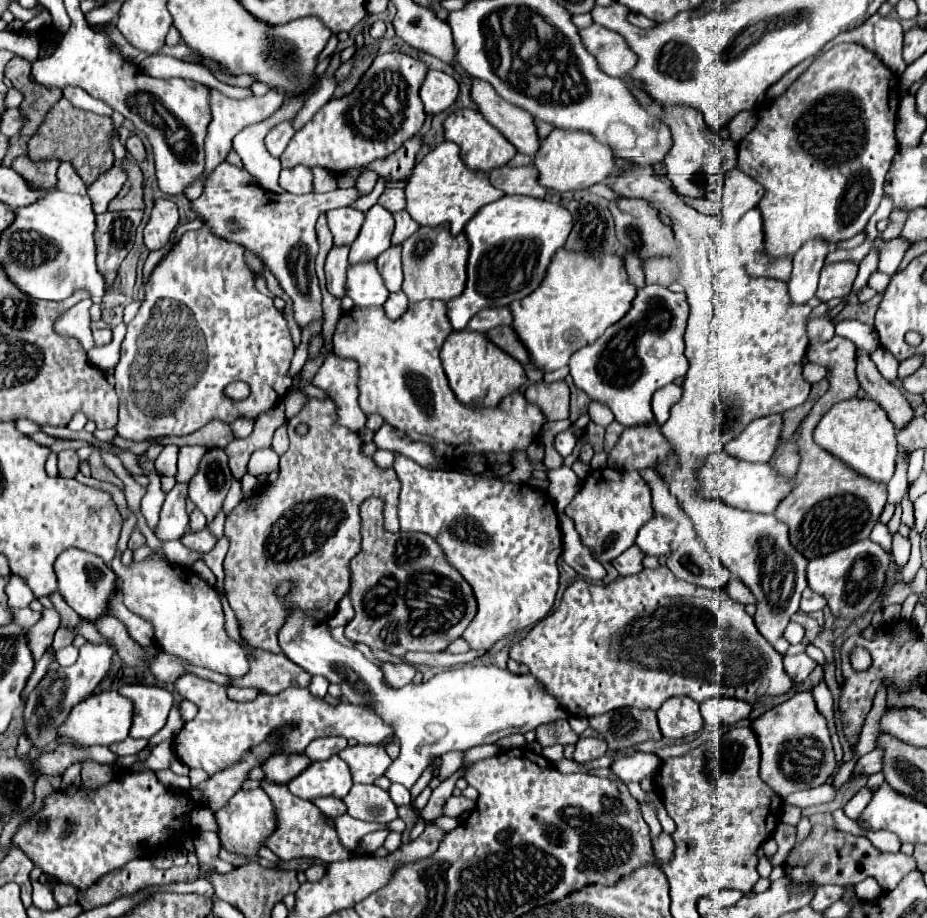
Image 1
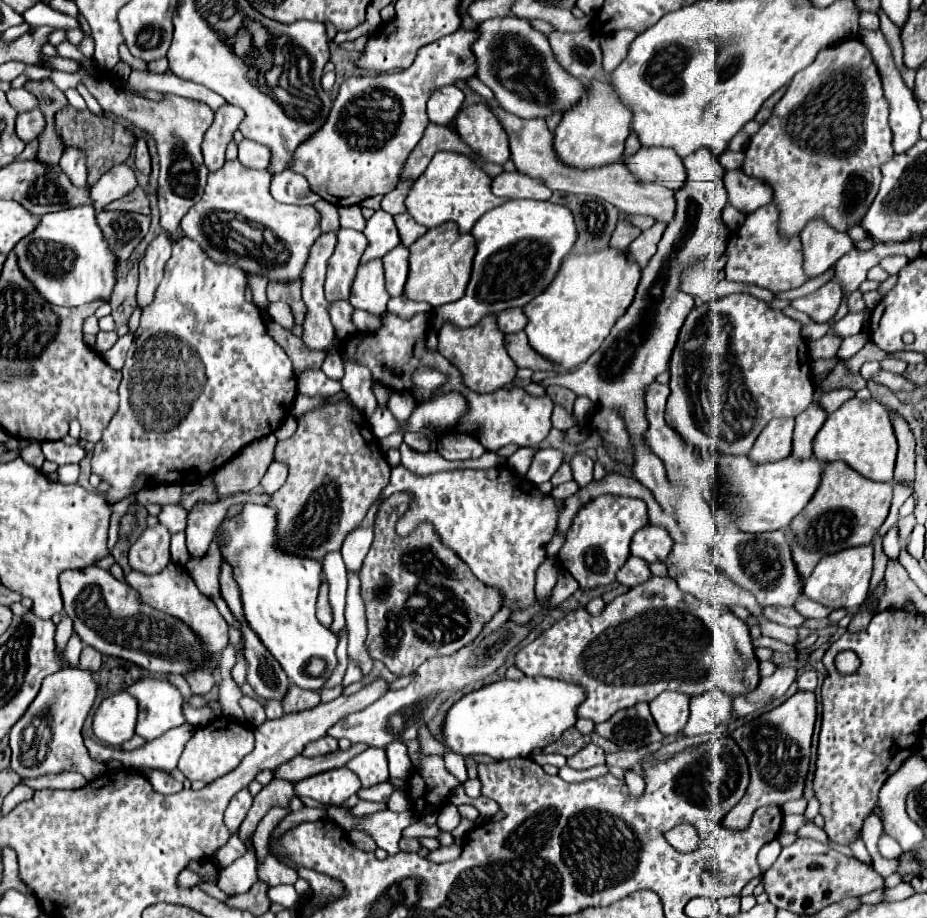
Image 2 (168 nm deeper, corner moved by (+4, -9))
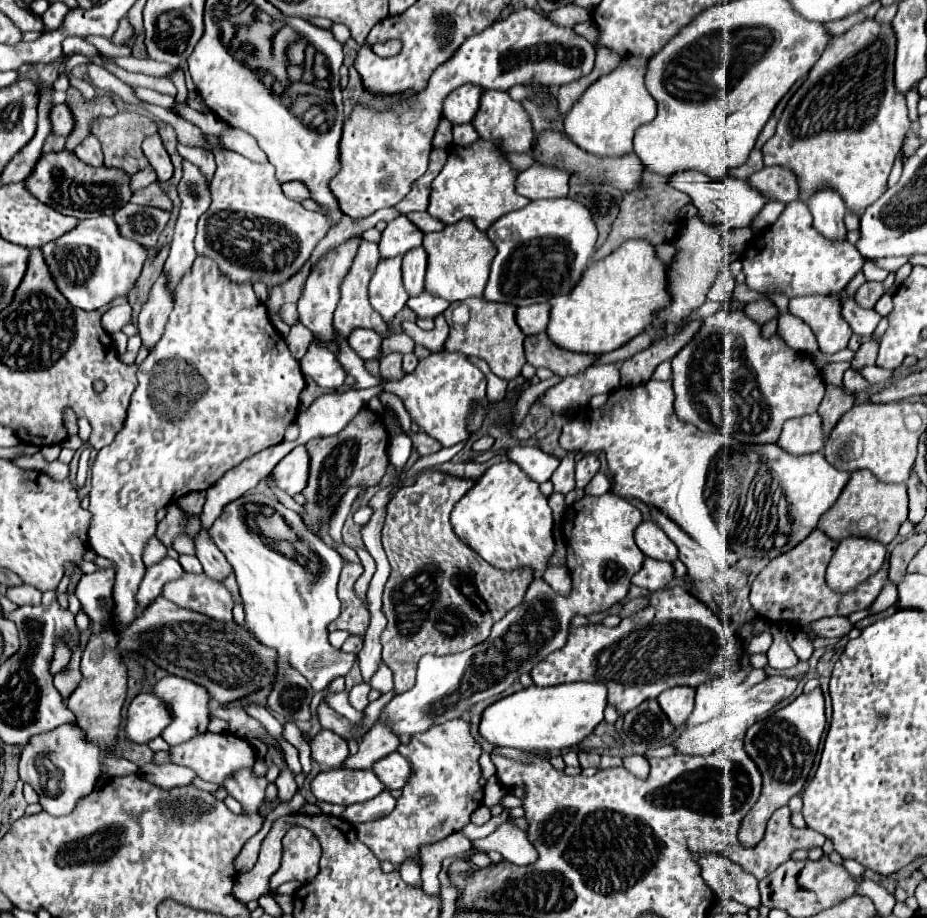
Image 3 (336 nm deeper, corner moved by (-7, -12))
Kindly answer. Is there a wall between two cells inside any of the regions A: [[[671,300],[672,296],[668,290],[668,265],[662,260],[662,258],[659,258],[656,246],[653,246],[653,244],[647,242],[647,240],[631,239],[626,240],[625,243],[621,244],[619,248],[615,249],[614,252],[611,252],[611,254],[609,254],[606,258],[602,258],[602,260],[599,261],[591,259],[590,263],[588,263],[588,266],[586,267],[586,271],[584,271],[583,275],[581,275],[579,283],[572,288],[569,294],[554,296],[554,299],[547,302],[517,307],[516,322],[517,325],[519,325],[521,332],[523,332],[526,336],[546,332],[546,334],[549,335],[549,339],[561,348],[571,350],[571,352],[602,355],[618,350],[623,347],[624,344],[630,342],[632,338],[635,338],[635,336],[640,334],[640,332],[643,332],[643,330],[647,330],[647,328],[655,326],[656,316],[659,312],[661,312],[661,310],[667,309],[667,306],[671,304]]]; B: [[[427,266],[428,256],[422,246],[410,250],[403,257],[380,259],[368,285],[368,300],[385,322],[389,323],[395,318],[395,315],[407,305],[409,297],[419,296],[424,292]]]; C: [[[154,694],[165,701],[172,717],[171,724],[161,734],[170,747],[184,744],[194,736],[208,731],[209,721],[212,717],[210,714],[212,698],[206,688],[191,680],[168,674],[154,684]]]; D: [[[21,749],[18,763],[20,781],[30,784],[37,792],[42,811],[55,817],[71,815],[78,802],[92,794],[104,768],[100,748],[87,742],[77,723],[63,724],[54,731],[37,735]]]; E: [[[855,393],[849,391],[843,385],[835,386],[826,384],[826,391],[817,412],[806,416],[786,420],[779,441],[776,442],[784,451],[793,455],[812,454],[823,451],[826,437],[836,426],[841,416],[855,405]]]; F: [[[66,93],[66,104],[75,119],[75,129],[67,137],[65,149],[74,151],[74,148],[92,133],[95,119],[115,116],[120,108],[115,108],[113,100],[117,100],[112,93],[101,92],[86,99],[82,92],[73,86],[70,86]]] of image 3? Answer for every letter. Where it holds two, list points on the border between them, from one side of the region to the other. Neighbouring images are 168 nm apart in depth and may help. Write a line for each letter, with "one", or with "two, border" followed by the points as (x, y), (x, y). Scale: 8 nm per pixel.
A: two, border (550, 301), (549, 316), (546, 331)
B: two, border (402, 257), (401, 280), (404, 290), (409, 296)
C: one
D: one
E: two, border (817, 412), (822, 420), (822, 430), (825, 437)
F: one

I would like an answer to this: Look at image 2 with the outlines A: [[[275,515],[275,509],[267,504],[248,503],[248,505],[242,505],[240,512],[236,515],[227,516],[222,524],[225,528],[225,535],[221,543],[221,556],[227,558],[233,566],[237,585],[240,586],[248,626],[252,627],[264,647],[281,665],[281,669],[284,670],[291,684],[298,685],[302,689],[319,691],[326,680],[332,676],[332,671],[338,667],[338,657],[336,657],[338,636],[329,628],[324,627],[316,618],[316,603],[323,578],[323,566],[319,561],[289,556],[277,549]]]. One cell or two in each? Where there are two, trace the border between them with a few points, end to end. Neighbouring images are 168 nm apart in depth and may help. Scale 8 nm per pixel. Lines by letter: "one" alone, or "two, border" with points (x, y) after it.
A: one

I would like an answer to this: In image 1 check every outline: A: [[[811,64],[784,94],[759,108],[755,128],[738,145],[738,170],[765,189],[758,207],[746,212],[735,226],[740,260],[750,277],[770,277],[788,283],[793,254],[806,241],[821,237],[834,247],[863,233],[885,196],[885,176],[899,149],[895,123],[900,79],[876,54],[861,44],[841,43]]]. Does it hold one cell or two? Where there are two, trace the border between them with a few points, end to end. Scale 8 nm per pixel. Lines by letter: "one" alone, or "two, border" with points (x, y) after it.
A: two, border (758, 207), (763, 225), (764, 249), (771, 256), (792, 255)

